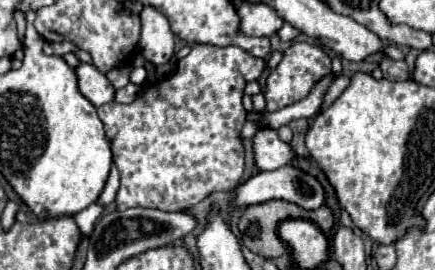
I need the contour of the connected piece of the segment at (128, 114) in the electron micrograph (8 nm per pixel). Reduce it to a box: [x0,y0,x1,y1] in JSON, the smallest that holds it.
[97,45,265,211]

